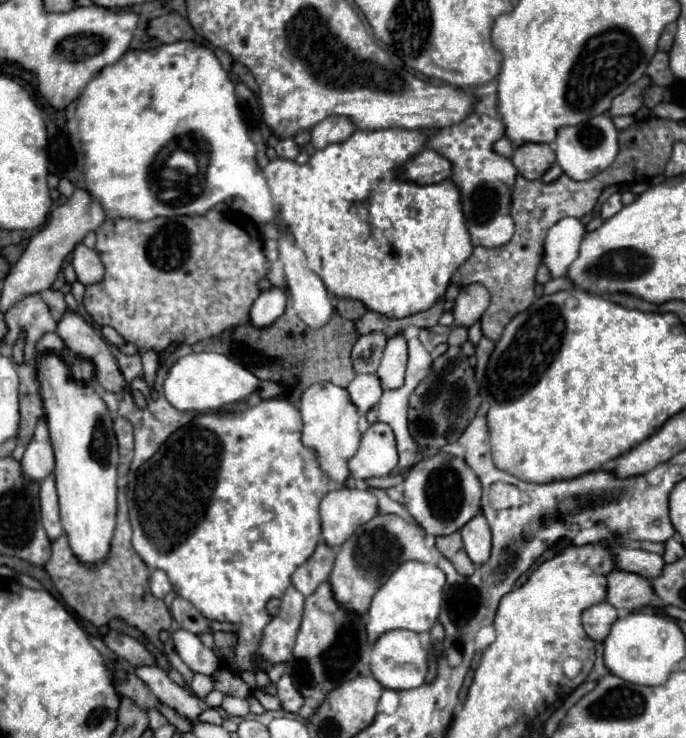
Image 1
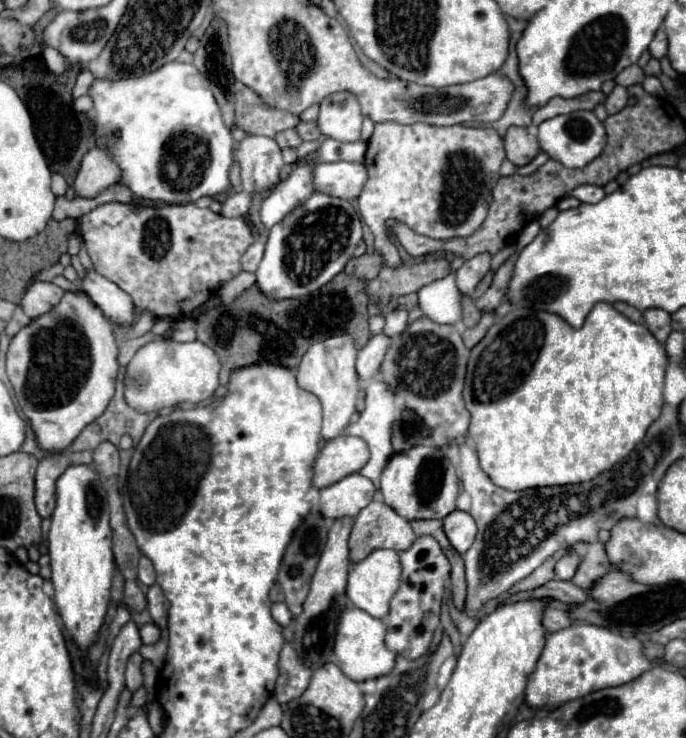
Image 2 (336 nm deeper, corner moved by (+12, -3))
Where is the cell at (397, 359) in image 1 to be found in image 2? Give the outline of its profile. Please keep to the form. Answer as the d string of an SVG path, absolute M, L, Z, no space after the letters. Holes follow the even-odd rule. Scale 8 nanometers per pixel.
M398 307L398 309L390 311L390 313L386 315L384 335L390 337L390 339L394 339L394 337L398 337L400 333L404 333L404 329L406 329L406 325L408 325L406 319L408 319L408 311L406 311L404 307Z

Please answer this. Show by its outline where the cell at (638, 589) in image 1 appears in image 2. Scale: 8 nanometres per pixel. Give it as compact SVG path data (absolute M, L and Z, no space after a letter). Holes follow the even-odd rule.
M602 543L586 545L584 555L582 555L582 563L580 563L576 575L572 577L572 583L582 587L584 591L588 591L610 569L612 569L612 563L608 561L608 553L606 553L604 545Z

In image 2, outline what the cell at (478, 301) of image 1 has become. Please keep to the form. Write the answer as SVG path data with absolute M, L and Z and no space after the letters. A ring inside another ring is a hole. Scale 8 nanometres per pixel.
M482 253L482 255L476 255L468 261L464 261L464 265L456 271L456 285L460 289L462 295L470 297L476 289L476 285L484 279L484 275L488 273L490 269L490 255L488 253Z

